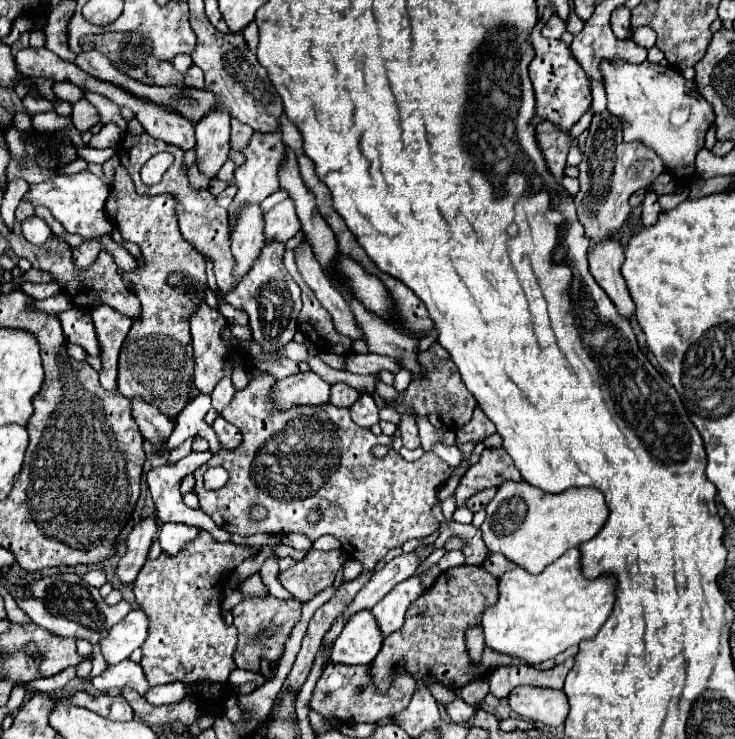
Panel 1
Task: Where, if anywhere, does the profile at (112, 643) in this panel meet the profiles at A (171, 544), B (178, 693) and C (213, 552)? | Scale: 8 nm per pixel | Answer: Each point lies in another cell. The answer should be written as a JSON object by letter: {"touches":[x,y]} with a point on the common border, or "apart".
{"A":"apart","B":"apart","C":{"touches":[147,626]}}

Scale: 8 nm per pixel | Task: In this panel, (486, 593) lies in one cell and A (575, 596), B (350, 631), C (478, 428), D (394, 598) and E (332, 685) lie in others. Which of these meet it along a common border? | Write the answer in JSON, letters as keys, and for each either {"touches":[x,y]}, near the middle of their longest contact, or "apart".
{"A":{"touches":[492,604]},"B":{"touches":[379,650]},"C":"apart","D":{"touches":[404,614]},"E":{"touches":[392,676]}}

